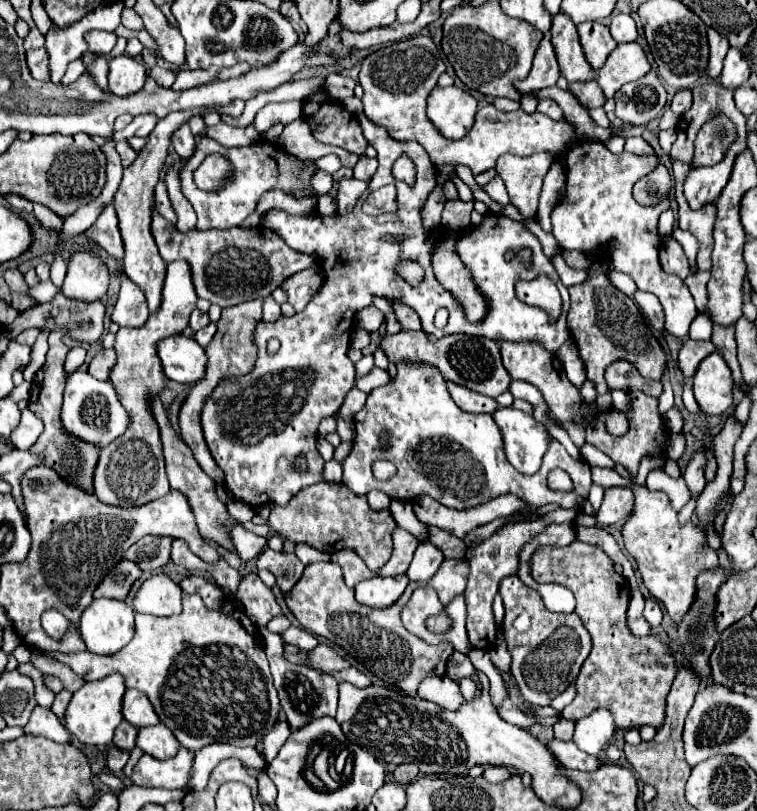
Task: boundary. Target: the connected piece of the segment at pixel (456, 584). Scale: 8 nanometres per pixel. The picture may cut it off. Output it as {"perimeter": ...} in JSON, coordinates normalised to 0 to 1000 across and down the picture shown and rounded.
{"perimeter":[[[587,689],[576,709],[568,714],[568,724],[581,731],[584,746],[592,746],[602,734],[610,734],[618,714],[618,692],[616,689]]]}

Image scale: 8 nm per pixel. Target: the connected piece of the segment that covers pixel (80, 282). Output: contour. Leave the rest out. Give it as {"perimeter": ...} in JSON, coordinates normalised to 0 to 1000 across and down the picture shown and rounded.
{"perimeter":[[[98,312],[90,322],[90,337],[82,351],[82,361],[90,369],[127,371],[137,369],[143,359],[143,329],[132,317],[122,312]]]}

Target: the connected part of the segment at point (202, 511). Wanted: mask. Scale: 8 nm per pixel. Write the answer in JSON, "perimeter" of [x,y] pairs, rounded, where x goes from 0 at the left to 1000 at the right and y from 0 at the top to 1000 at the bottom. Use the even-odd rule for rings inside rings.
{"perimeter":[[[198,487],[198,507],[211,527],[211,541],[214,541],[214,554],[217,554],[217,564],[219,564],[219,586],[222,586],[222,593],[225,593],[225,600],[230,605],[238,605],[243,608],[243,613],[248,615],[251,625],[254,625],[254,633],[259,637],[259,645],[262,645],[262,655],[269,665],[280,665],[285,670],[291,670],[293,674],[309,679],[309,672],[304,667],[304,658],[299,657],[296,652],[291,652],[291,645],[313,645],[309,640],[304,640],[301,630],[299,630],[299,623],[285,613],[283,608],[283,600],[285,596],[280,591],[275,591],[275,586],[264,578],[264,573],[259,571],[254,556],[248,556],[248,551],[240,546],[240,541],[235,539],[235,534],[230,531],[230,527],[225,524],[222,514],[219,514],[219,507],[217,507],[217,499],[211,494],[209,487]]]}

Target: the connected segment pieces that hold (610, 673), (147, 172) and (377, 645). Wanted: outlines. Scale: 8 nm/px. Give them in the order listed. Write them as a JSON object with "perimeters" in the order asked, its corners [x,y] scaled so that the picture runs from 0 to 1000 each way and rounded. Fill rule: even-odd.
{"perimeters":[[[[758,667],[750,674],[716,674],[703,687],[703,711],[711,719],[740,719],[740,721],[750,724],[761,737],[761,756],[766,758],[771,773],[782,783],[782,805],[777,808],[777,813],[771,815],[769,825],[766,825],[766,832],[761,835],[764,857],[742,877],[742,884],[764,889],[764,887],[779,882],[785,874],[798,872],[811,879],[814,896],[822,896],[822,899],[835,899],[835,896],[845,899],[848,894],[872,896],[877,889],[877,864],[880,864],[885,845],[893,835],[890,808],[888,808],[888,800],[885,798],[877,800],[877,793],[872,793],[867,785],[840,788],[830,781],[827,748],[830,748],[830,739],[832,739],[832,726],[830,726],[830,716],[824,714],[824,709],[816,709],[811,704],[808,689],[795,677],[769,670],[769,667]]],[[[235,137],[235,139],[227,139],[227,142],[219,142],[217,147],[209,149],[209,154],[203,157],[203,162],[196,169],[193,181],[182,189],[182,196],[169,208],[164,208],[161,226],[159,226],[159,231],[156,231],[153,240],[151,240],[151,255],[153,255],[153,263],[156,263],[159,285],[161,285],[164,305],[166,305],[161,329],[164,329],[166,342],[172,342],[190,359],[190,364],[196,369],[198,386],[211,381],[211,364],[214,364],[214,351],[217,351],[217,342],[219,342],[219,324],[217,324],[217,319],[211,319],[209,305],[206,305],[203,292],[198,287],[203,231],[209,226],[211,208],[217,206],[217,199],[219,199],[219,191],[222,191],[225,166],[240,152],[246,152],[251,142],[269,142],[269,137]]],[[[433,692],[433,694],[412,694],[402,702],[402,709],[396,711],[396,716],[391,719],[391,724],[386,729],[380,729],[380,734],[375,734],[378,748],[383,751],[383,756],[391,761],[391,766],[410,781],[428,785],[433,790],[439,790],[441,795],[457,800],[468,813],[473,813],[491,832],[502,835],[507,842],[513,842],[515,847],[526,847],[528,852],[534,852],[536,857],[550,857],[552,845],[560,835],[565,832],[587,832],[589,827],[589,815],[597,808],[597,795],[592,790],[581,790],[579,795],[568,795],[560,788],[544,783],[542,778],[536,778],[536,773],[528,766],[528,753],[534,748],[534,744],[542,739],[544,729],[557,724],[557,719],[542,719],[534,729],[534,734],[518,744],[518,748],[510,751],[494,751],[494,748],[481,748],[468,739],[468,729],[454,719],[452,704],[444,694]]]]}

